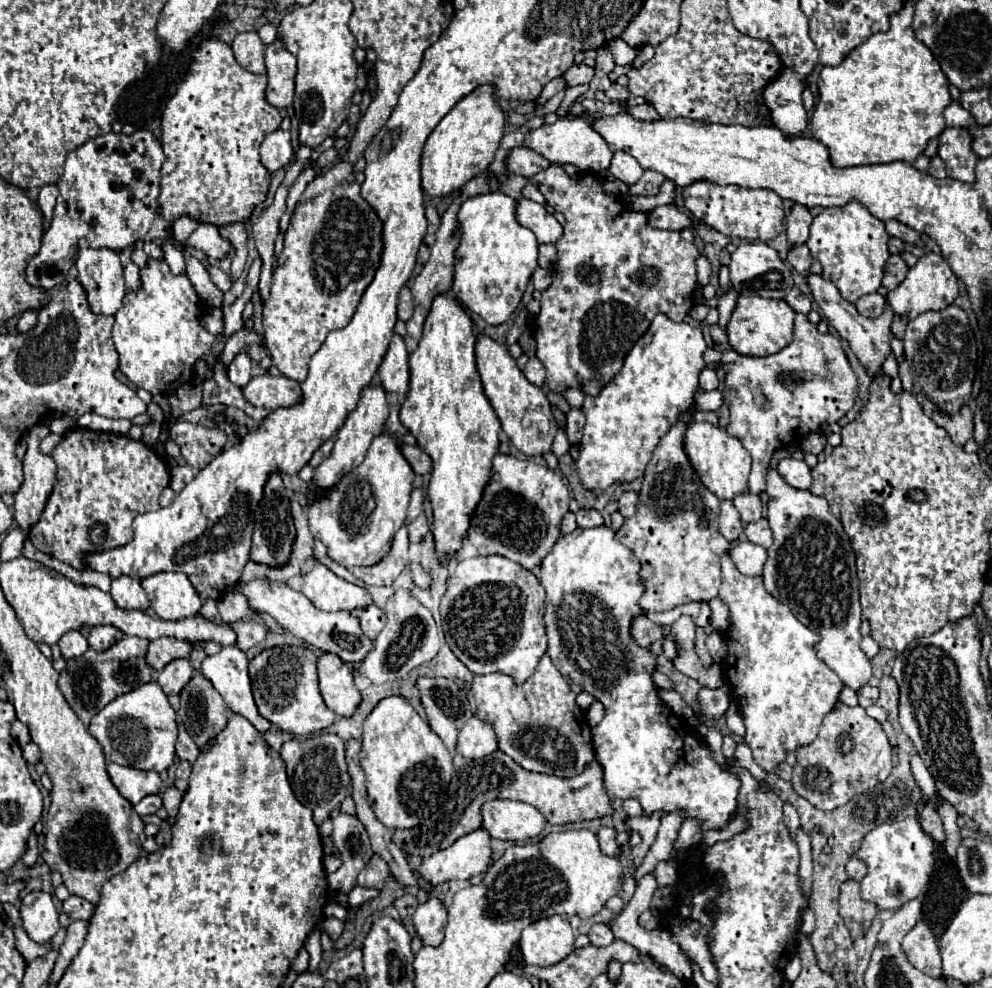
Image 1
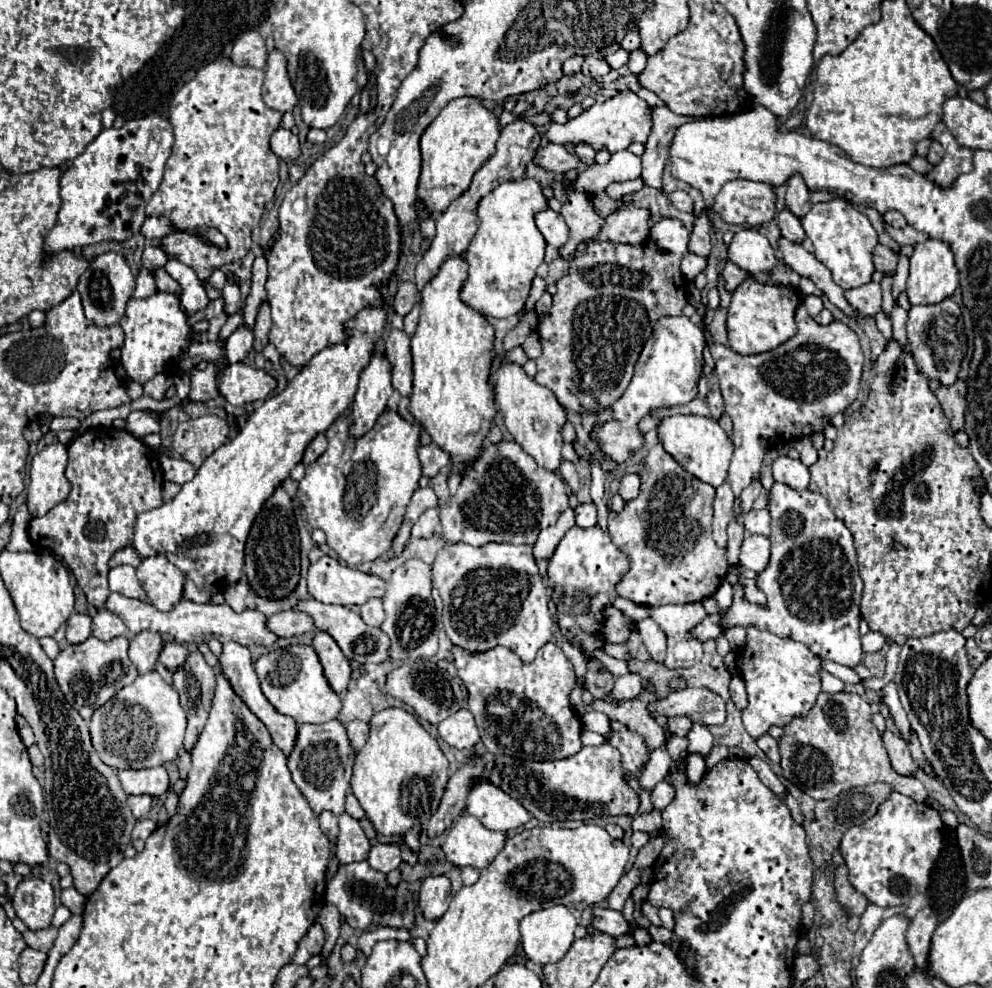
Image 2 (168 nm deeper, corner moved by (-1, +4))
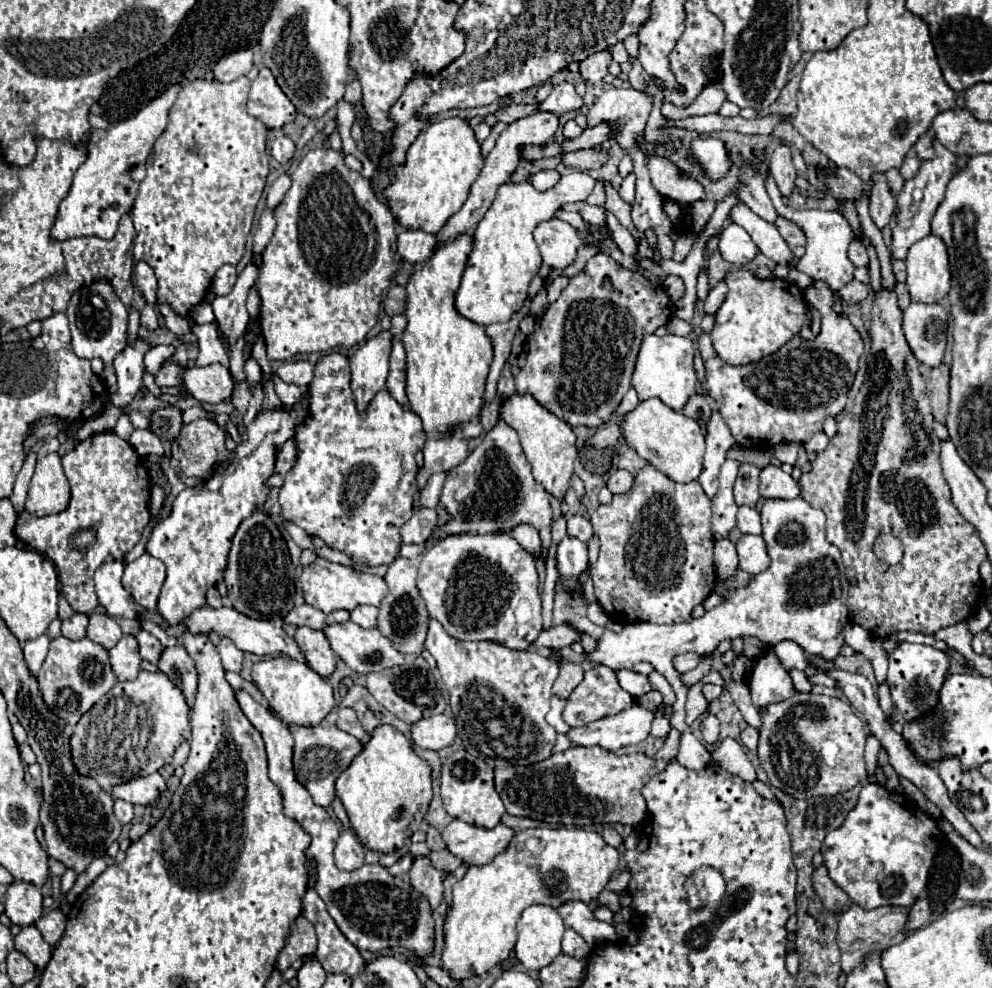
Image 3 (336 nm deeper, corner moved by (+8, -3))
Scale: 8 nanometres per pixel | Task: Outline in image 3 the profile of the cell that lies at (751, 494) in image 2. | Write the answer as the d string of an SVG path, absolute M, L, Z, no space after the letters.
M744 463L740 467L736 485L734 485L734 499L736 505L748 505L748 507L756 507L760 493L758 493L758 473L760 469L756 465L748 465Z

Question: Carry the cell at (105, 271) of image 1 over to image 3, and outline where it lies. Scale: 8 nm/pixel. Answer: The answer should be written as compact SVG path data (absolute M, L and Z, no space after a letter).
M98 279L92 281L90 285L80 287L66 309L68 321L70 321L70 331L72 331L72 349L78 357L86 357L86 359L94 359L100 357L104 361L104 373L102 379L108 387L110 393L114 393L116 387L116 375L112 369L112 359L126 347L126 323L128 323L128 311L122 305L122 301L118 299L114 287L110 281L106 279Z

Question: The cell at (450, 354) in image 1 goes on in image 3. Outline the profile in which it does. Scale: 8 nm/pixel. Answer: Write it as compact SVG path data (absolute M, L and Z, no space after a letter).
M460 235L456 241L438 247L406 285L408 327L402 335L406 349L406 395L410 411L422 419L428 435L434 431L450 433L458 423L476 419L484 401L492 343L482 325L464 319L454 309L454 297L470 251L472 237Z

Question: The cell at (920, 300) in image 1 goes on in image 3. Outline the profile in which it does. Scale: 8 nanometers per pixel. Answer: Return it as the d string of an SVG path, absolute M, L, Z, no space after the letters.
M928 235L914 243L906 257L906 289L912 301L940 303L950 291L948 251L940 237Z

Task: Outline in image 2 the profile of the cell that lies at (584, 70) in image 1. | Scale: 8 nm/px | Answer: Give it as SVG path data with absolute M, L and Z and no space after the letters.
M587 56L585 62L583 62L583 74L585 76L591 76L591 78L599 78L599 76L605 76L609 72L609 64L601 58L595 58L595 56Z

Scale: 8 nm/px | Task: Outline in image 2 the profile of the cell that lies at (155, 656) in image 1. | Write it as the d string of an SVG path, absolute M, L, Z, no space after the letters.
M151 630L139 632L129 640L127 654L129 654L129 658L135 664L139 674L155 668L161 646L163 646L163 638L157 632L151 632Z

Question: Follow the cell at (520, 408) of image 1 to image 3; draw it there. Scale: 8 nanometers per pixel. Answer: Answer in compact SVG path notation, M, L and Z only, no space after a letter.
M514 393L506 399L500 397L498 415L508 427L512 427L518 433L524 455L526 455L528 463L532 465L534 479L538 483L542 483L550 495L562 499L568 489L568 481L572 475L572 463L578 453L578 449L574 445L576 437L574 437L570 425L560 421L556 415L550 415L550 411L546 411L546 407L542 407L532 395L520 395L520 393Z

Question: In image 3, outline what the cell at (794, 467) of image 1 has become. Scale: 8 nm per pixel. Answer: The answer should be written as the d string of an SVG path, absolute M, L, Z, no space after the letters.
M766 465L760 471L760 495L764 499L794 499L800 495L800 485L780 467Z

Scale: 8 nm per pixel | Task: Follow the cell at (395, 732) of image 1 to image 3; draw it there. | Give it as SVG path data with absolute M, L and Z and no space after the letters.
M378 725L370 741L336 779L336 795L342 801L358 839L374 851L392 853L402 847L420 823L432 801L432 769L418 757L410 741L392 725Z

